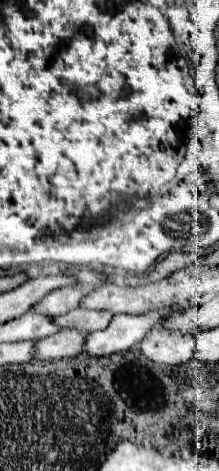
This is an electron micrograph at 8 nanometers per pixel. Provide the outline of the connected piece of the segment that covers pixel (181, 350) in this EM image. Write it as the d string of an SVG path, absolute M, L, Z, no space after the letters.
M157 328L147 334L141 342L141 352L155 364L177 366L191 362L195 358L195 338L175 336L169 332L159 332Z

